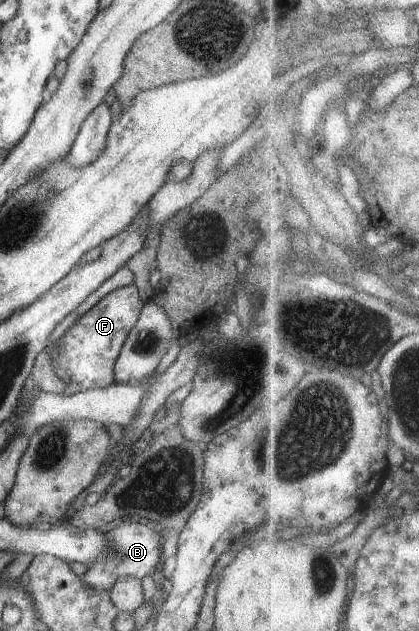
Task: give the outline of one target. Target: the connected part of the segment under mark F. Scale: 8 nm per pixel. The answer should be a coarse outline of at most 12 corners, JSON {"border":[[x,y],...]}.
{"border":[[110,291],[58,341],[52,369],[81,392],[115,384],[143,302]]}

